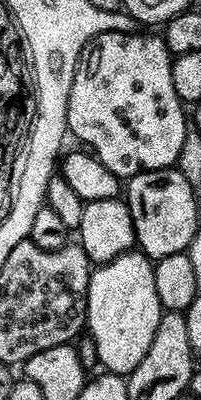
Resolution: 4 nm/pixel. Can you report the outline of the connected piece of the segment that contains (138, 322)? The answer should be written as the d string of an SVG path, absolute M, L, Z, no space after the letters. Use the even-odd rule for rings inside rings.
M123 252L110 262L93 267L88 283L86 332L96 348L99 367L127 377L146 358L161 314L158 286L154 286L154 264L143 252Z

